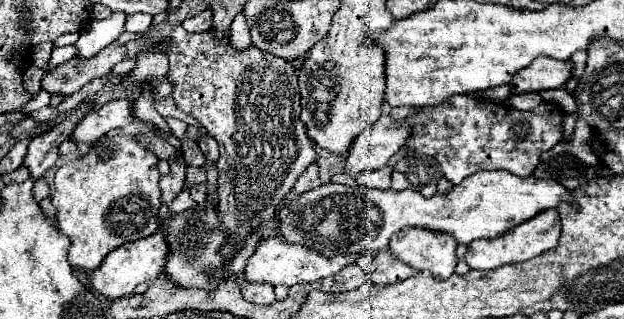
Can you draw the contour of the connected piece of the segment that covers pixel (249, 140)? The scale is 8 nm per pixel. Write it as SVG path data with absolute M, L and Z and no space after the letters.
M175 26L173 32L171 32L171 38L173 38L173 44L167 52L167 58L169 58L169 80L173 82L173 100L177 104L177 108L193 118L197 118L197 122L209 132L209 136L213 136L219 144L219 152L221 152L221 158L217 162L217 170L219 170L219 184L217 184L217 210L219 210L219 218L223 222L223 228L229 232L231 236L231 242L225 246L225 248L231 248L231 254L239 252L245 238L257 228L257 226L271 226L273 222L273 214L275 214L275 208L285 200L285 196L291 192L295 180L299 178L299 174L311 164L315 162L317 154L313 150L313 144L309 142L307 134L305 134L305 124L301 122L299 114L301 114L301 102L299 102L299 86L297 86L297 76L295 76L295 70L289 66L291 62L283 60L283 58L273 58L271 54L267 52L261 52L257 50L255 46L247 48L245 52L235 52L233 48L229 48L229 40L215 40L209 32L201 32L201 34L189 34L183 26Z

